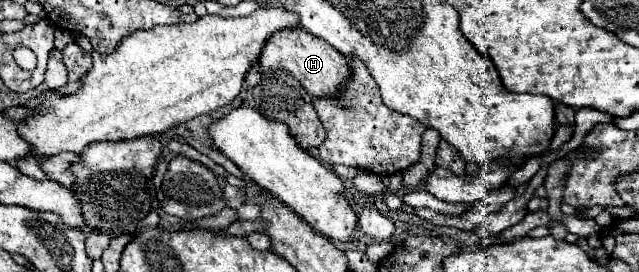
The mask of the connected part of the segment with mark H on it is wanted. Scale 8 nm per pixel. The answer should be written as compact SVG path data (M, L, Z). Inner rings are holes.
M302 28L276 32L266 42L258 70L260 70L260 74L268 72L268 70L272 70L272 72L284 70L284 72L292 74L310 96L318 96L318 98L334 98L344 88L346 80L350 78L350 66L348 66L346 56L342 56L330 44L326 44L324 40L312 36L310 32L306 32Z

